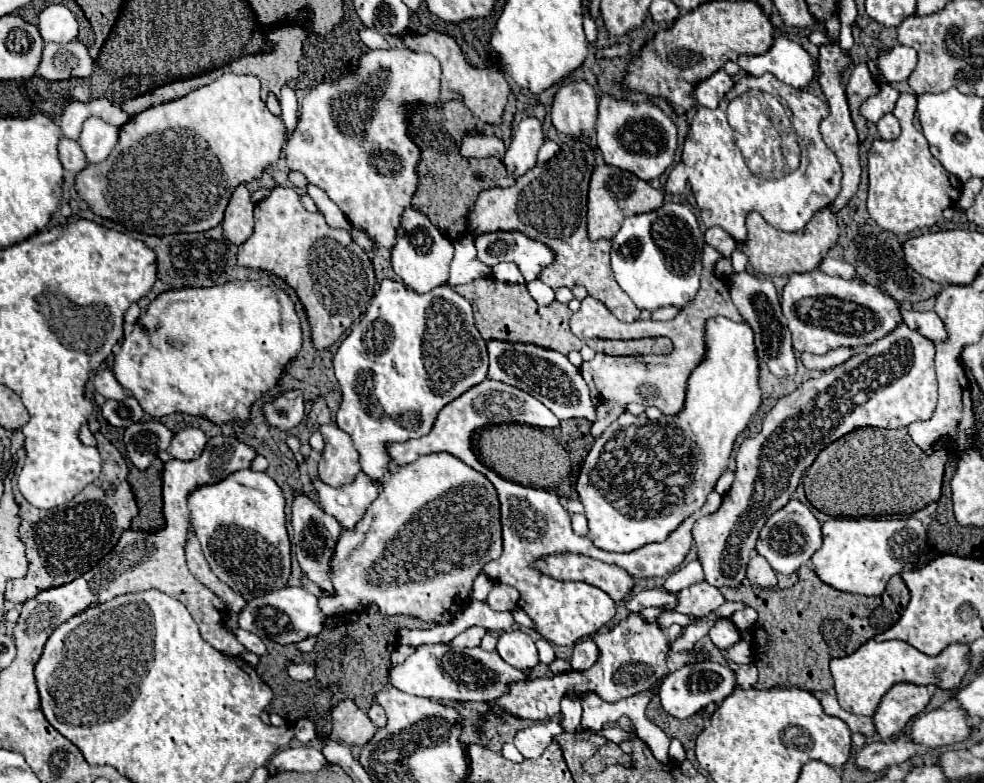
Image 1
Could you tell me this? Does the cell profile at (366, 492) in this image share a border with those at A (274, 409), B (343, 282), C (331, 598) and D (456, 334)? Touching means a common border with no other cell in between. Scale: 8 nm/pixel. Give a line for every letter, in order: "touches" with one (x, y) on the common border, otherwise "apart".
A: apart
B: apart
C: touches (364, 511)
D: touches (370, 478)

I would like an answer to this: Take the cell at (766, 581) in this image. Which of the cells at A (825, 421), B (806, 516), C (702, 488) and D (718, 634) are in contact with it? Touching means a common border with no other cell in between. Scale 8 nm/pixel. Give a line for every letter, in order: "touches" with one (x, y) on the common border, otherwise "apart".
A: touches (746, 566)
B: touches (766, 560)
C: apart
D: apart

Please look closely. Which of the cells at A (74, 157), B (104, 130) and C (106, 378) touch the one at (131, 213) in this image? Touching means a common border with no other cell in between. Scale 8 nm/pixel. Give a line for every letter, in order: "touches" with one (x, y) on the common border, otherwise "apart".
A: touches (79, 172)
B: touches (109, 152)
C: apart

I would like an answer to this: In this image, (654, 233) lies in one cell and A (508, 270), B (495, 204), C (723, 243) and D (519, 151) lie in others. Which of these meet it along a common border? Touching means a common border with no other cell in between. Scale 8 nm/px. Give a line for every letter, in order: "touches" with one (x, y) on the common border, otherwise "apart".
A: apart
B: touches (617, 282)
C: touches (703, 236)
D: apart

